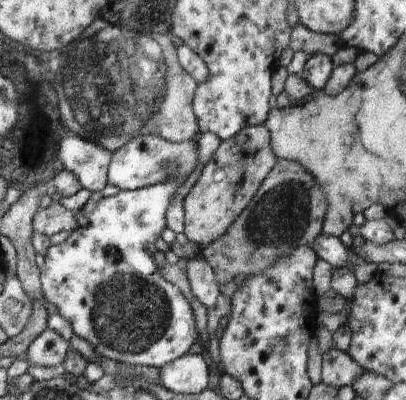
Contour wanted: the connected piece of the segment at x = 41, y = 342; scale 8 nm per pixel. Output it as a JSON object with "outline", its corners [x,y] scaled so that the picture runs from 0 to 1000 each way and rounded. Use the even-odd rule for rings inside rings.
{"outline":[[[116,820],[74,858],[64,878],[64,903],[79,915],[148,918],[170,873],[170,855],[160,853],[143,828]]]}

